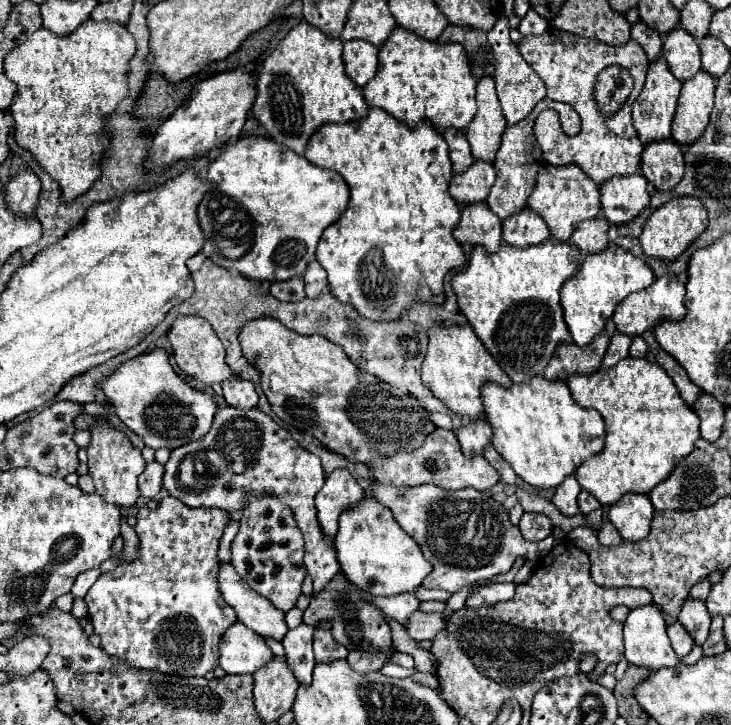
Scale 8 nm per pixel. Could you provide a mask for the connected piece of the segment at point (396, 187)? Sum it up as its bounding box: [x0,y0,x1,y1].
[304,107,466,321]

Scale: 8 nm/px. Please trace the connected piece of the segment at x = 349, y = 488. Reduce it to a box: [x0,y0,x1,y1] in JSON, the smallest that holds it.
[316,469,364,539]

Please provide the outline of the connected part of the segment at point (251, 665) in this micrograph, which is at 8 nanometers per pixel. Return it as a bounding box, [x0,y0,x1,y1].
[220,621,272,673]

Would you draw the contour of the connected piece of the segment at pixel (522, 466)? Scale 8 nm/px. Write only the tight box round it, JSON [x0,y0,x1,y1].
[480,375,606,489]

